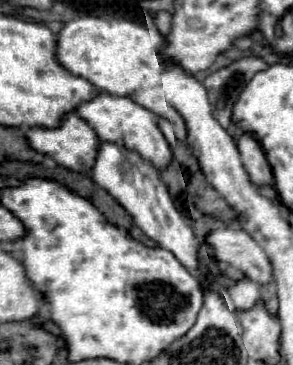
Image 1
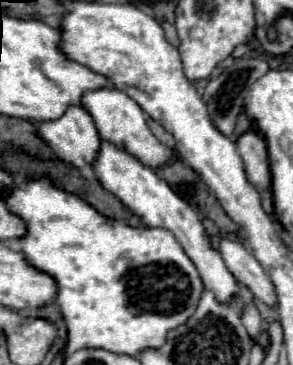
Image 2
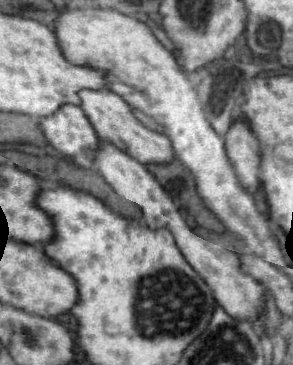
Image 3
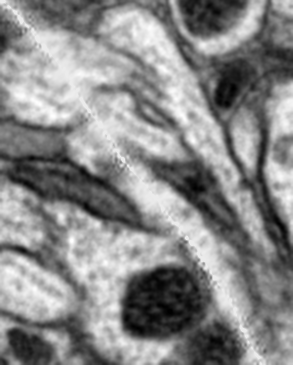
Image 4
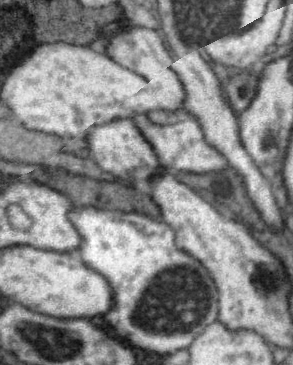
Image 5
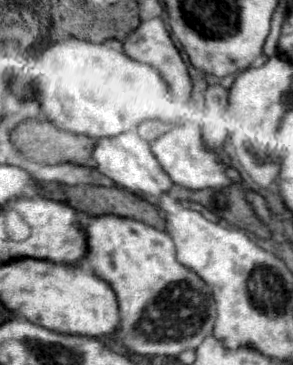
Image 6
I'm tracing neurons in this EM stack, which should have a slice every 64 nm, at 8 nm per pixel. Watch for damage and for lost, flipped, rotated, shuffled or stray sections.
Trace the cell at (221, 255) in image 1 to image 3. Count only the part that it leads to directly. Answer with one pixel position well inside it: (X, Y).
(286, 298)

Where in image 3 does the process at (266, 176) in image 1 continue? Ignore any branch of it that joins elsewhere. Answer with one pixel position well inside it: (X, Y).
(242, 145)

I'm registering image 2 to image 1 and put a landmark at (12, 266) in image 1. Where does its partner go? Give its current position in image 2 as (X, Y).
(8, 258)

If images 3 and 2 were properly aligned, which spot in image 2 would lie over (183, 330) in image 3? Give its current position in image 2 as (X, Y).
(172, 318)

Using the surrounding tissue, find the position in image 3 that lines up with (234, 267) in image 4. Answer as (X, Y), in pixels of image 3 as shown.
(258, 281)

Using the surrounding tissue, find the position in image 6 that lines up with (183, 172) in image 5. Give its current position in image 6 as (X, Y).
(178, 184)

